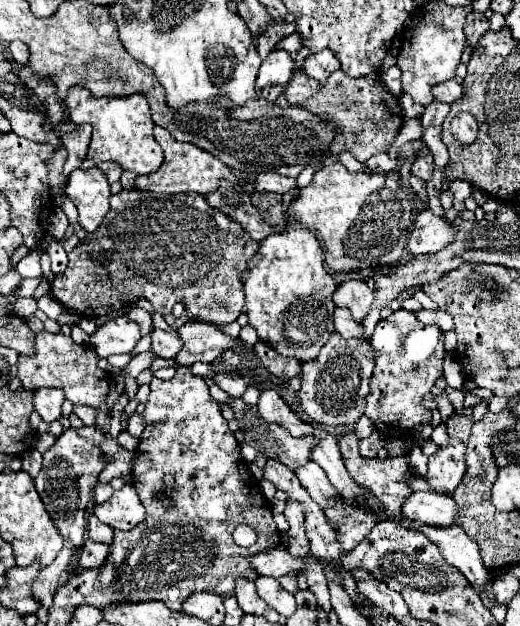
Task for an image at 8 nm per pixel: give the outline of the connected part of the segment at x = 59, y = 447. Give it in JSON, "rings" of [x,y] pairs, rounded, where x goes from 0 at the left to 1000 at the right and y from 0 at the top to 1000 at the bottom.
{"rings":[[[185,679],[158,682],[158,685],[127,685],[108,701],[108,708],[85,724],[81,749],[77,749],[73,762],[65,765],[69,784],[73,784],[88,816],[96,819],[100,832],[108,835],[115,855],[127,864],[135,864],[135,871],[138,871],[138,890],[135,890],[135,899],[127,909],[135,919],[146,919],[146,912],[154,912],[150,877],[162,874],[162,855],[165,855],[165,826],[162,823],[165,823],[165,810],[177,797],[177,781],[188,768],[188,759],[200,749],[196,720],[192,720],[196,701],[200,701],[200,692]]]}

